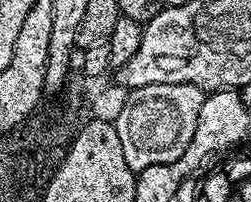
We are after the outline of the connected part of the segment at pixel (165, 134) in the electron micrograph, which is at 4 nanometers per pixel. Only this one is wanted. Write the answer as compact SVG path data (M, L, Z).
M187 83L136 87L127 94L126 104L120 109L120 117L114 119L113 125L116 133L120 133L124 158L135 173L148 169L148 165L164 165L168 161L176 161L176 157L188 149L188 141L192 141L196 133L196 117L200 117L200 105L204 105L206 96L207 92Z

